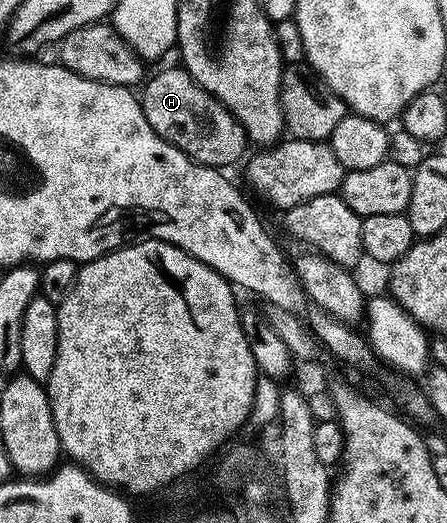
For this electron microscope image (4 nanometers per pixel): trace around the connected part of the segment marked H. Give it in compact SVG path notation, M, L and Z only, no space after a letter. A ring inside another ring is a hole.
M182 66L167 67L150 79L151 76L142 88L141 102L145 121L153 125L162 139L169 140L174 147L184 151L194 163L206 167L227 169L230 163L244 158L243 150L249 147L249 140L242 125L219 100L194 82Z

